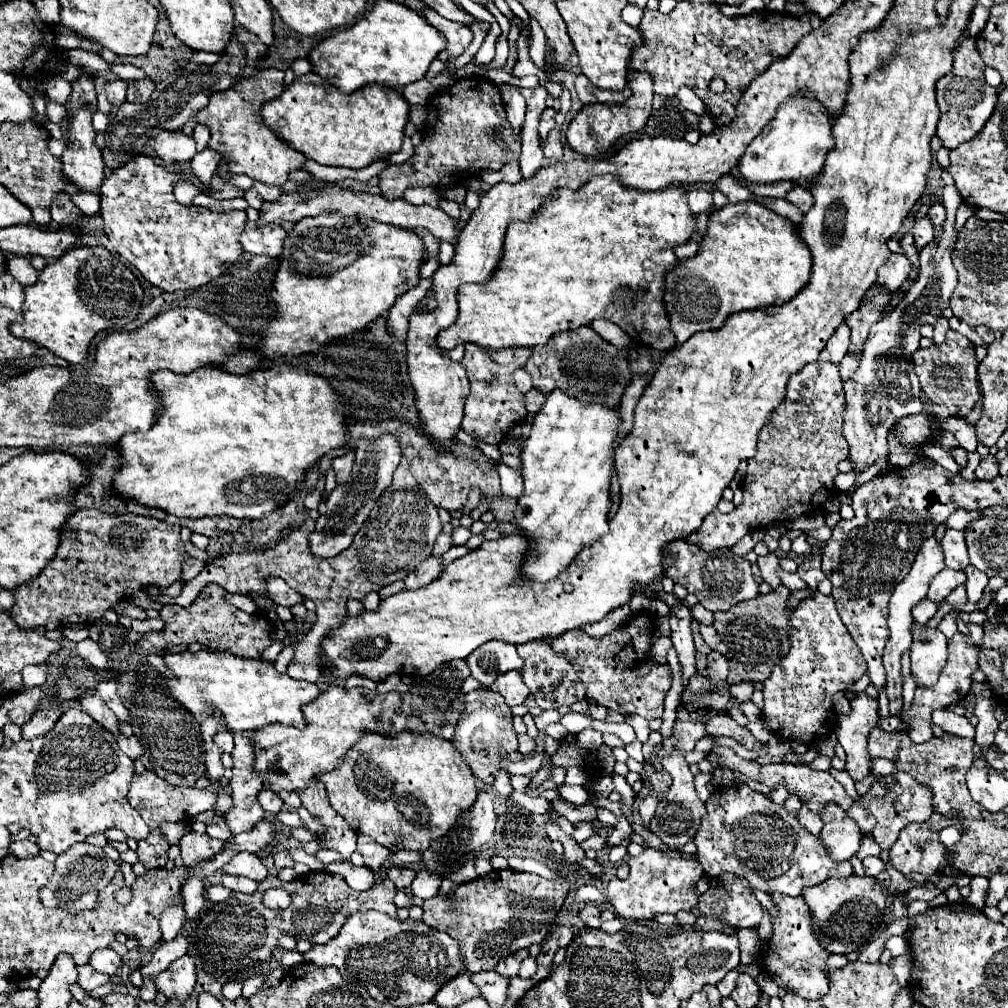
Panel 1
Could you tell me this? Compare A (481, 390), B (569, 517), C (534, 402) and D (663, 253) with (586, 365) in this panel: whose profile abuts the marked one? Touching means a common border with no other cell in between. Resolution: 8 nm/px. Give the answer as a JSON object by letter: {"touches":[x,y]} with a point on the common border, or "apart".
{"A":{"touches":[528,358]},"B":{"touches":[581,400]},"C":{"touches":[539,389]},"D":{"touches":[560,332]}}

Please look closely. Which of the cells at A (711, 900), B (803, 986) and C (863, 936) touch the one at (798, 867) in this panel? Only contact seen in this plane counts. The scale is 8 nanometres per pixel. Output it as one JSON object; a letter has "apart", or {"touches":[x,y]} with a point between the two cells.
{"A":{"touches":[735,874]},"B":{"touches":[785,894]},"C":{"touches":[823,881]}}

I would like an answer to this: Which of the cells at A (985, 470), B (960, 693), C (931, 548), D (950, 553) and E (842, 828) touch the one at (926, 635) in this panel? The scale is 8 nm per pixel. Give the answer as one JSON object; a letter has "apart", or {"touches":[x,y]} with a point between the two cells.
{"A":"apart","B":{"touches":[941,669]},"C":{"touches":[911,639]},"D":"apart","E":"apart"}

